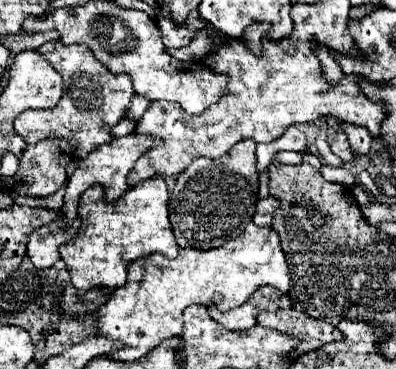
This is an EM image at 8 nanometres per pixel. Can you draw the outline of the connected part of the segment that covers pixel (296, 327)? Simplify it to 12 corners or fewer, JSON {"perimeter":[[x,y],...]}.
{"perimeter":[[296,309],[260,313],[258,325],[300,339],[302,353],[342,339]]}

